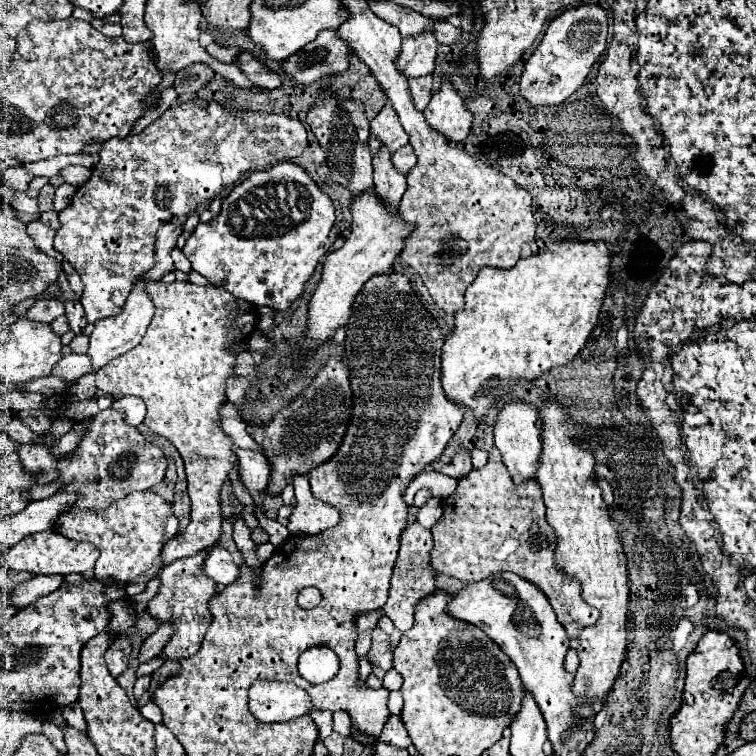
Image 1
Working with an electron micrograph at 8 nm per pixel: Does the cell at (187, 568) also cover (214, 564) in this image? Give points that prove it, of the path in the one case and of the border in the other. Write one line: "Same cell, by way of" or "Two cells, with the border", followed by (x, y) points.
Two cells, with the border (206, 550), (206, 559), (203, 561), (202, 568), (205, 572), (205, 575), (208, 575), (216, 584)

